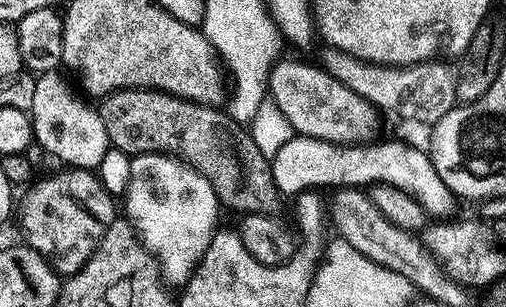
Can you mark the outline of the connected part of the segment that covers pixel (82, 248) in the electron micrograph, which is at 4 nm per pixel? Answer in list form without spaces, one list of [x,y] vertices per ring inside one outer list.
[[[42,179],[33,183],[25,188],[27,191],[23,193],[22,200],[16,203],[16,219],[18,215],[18,227],[22,230],[21,242],[36,253],[55,260],[70,259],[69,270],[78,271],[98,248],[104,223],[74,196],[72,188],[65,187],[60,180]]]

